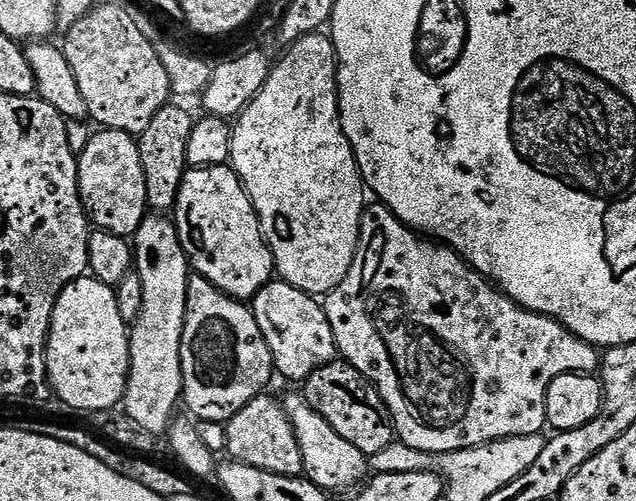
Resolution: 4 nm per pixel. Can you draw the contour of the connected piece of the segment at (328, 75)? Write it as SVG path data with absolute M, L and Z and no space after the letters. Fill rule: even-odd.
M325 33L304 35L286 51L289 52L278 63L276 60L272 64L263 89L259 89L257 96L243 108L240 115L236 116L235 122L232 124L233 136L229 150L229 163L233 172L240 177L241 184L245 186L245 191L249 194L253 208L257 210L257 216L261 222L261 231L273 251L276 274L295 289L305 291L314 297L324 297L349 278L358 262L359 248L363 243L361 218L365 216L367 210L367 202L365 203L367 188L365 180L361 178L361 170L357 164L355 153L351 149L347 137L341 131L341 108L337 105L337 50L333 47L332 38Z

